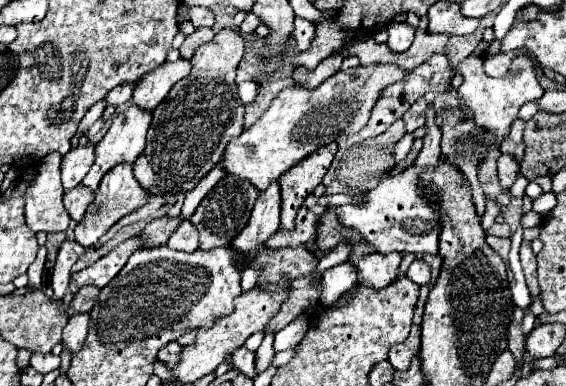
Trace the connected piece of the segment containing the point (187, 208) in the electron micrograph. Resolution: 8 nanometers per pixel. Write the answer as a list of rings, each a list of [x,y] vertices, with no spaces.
[[[217,164],[191,192],[187,192],[185,194],[185,202],[183,202],[183,208],[181,208],[181,214],[183,214],[183,218],[187,220],[187,218],[191,218],[193,216],[193,212],[195,212],[195,208],[199,206],[199,202],[207,196],[207,192],[213,188],[213,184],[215,182],[219,182],[219,178],[223,176],[225,172],[223,172],[223,166],[221,164]]]

